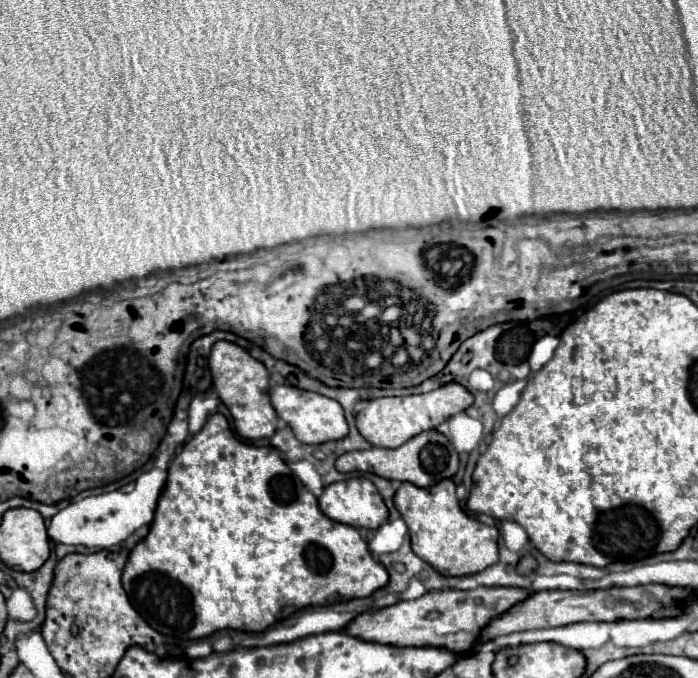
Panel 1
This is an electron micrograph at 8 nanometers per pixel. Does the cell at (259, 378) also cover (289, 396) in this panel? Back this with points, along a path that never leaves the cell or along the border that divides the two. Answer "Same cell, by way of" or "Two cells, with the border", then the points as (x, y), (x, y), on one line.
Two cells, with the border (271, 388), (269, 391), (269, 397), (271, 403), (273, 404), (273, 407), (275, 408), (275, 411), (277, 412), (277, 415), (280, 417), (281, 423)

